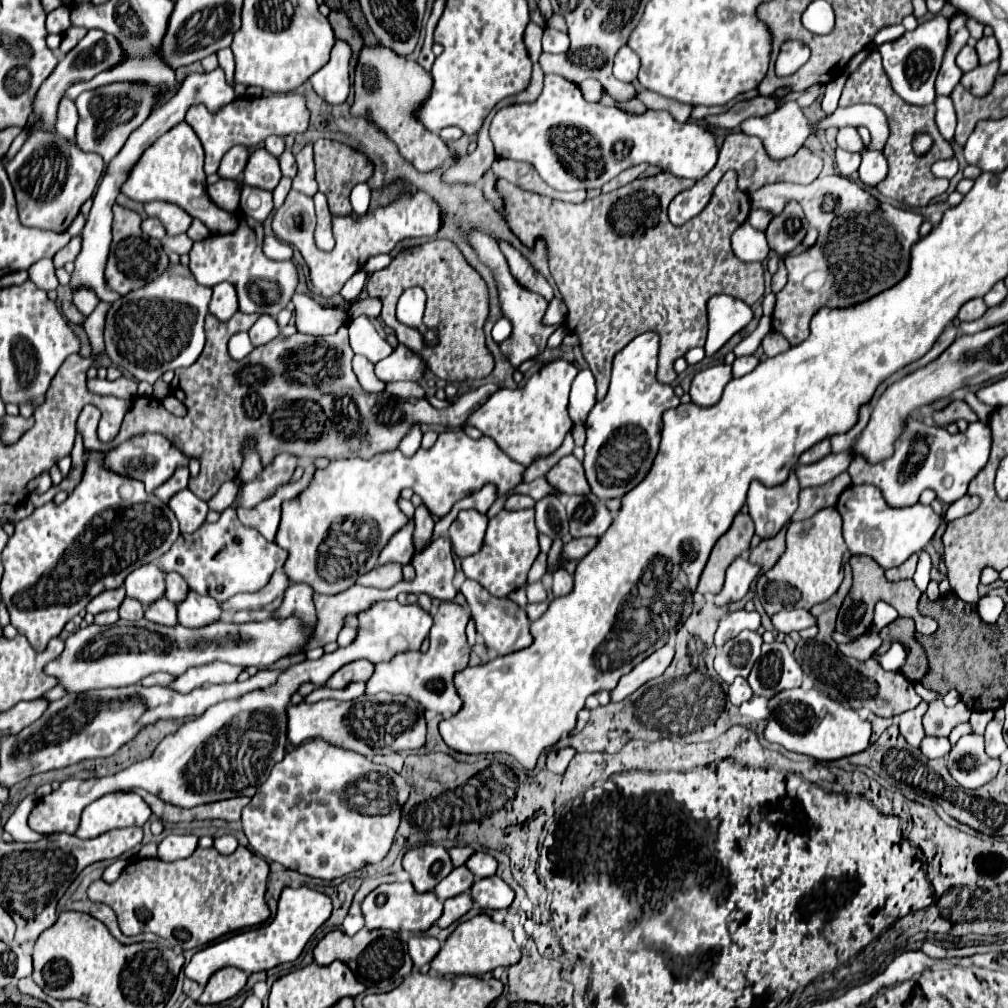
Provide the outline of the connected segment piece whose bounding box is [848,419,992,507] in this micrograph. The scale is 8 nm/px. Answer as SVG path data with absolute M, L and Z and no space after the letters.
M912 419L888 461L868 465L862 457L856 457L850 463L848 473L854 485L868 483L878 487L890 507L916 505L924 489L934 489L938 499L950 505L968 493L968 483L986 465L990 447L992 443L970 443L970 437L964 437L964 433L950 435L942 427L928 427L922 421Z

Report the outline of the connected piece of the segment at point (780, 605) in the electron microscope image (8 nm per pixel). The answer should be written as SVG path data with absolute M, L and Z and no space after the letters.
M834 507L818 511L814 517L790 523L786 533L786 551L780 561L758 579L758 597L768 613L782 609L812 609L818 603L828 601L844 579L844 563L850 559L850 551L842 539L840 513Z

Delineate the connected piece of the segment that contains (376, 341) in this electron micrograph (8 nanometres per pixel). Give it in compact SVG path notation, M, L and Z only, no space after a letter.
M358 317L348 323L350 331L350 345L356 355L368 357L372 363L378 363L380 359L388 357L394 349L376 333L374 325L368 321L368 317Z

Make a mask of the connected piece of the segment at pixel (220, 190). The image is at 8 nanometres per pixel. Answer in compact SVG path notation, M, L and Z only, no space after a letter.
M220 179L214 185L208 185L208 195L212 201L224 209L224 211L238 211L240 207L240 193L242 193L242 183L230 181L230 179Z

